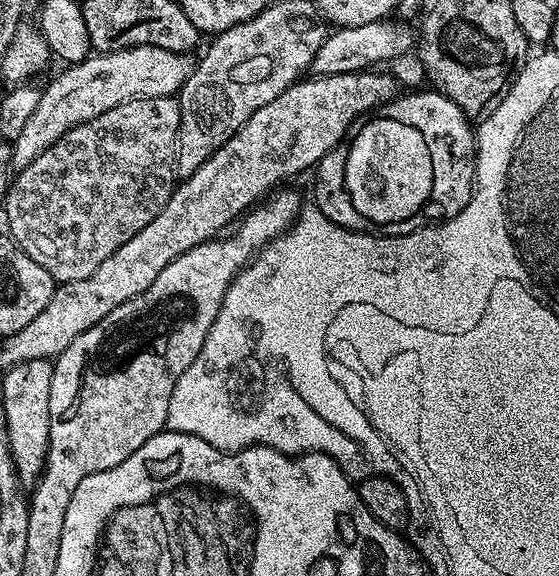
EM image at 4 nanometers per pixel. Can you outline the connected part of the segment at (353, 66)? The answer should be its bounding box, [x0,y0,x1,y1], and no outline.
[311,20,415,78]

